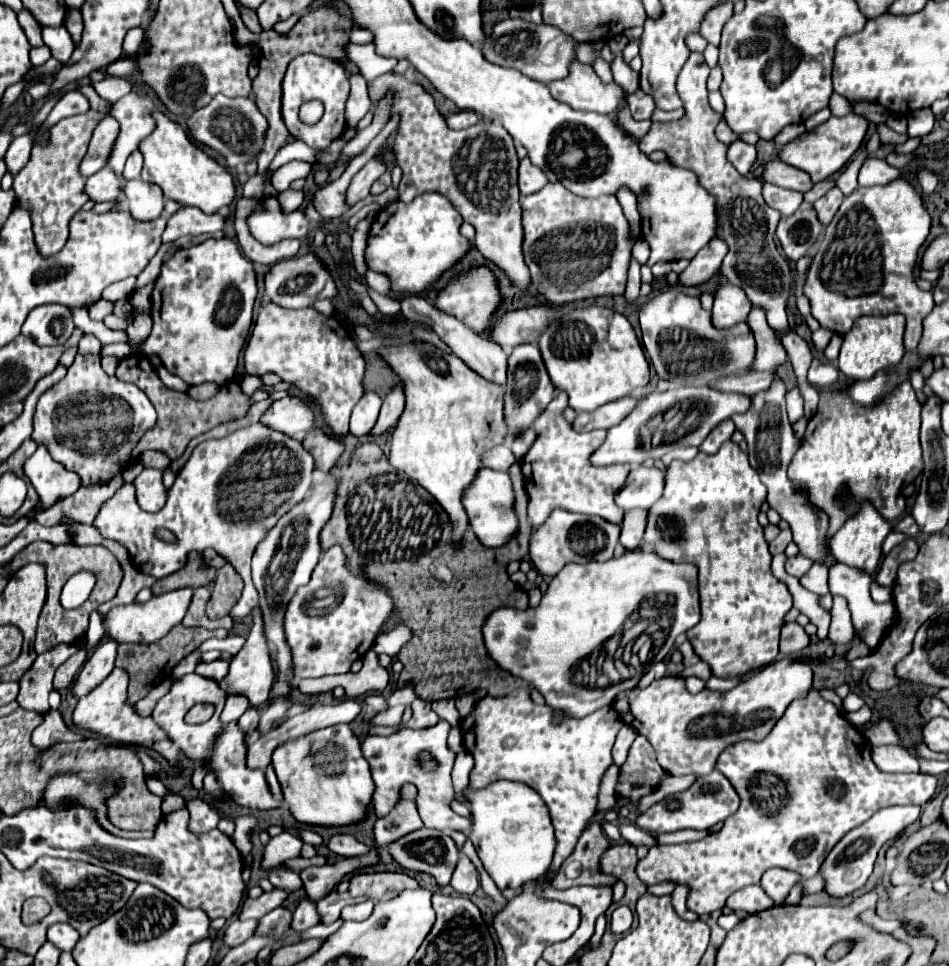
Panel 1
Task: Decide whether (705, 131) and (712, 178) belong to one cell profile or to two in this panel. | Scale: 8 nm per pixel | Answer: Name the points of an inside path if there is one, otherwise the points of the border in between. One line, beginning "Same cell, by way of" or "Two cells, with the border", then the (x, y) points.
Same cell, by way of (711, 155)

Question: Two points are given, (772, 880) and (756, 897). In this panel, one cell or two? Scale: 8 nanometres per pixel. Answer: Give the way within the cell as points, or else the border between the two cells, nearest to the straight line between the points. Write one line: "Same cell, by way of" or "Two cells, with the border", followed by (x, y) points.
Two cells, with the border (760, 884), (761, 887), (763, 887), (763, 889), (765, 890), (765, 893), (767, 893), (767, 895), (769, 895), (769, 897), (773, 900), (774, 906)

